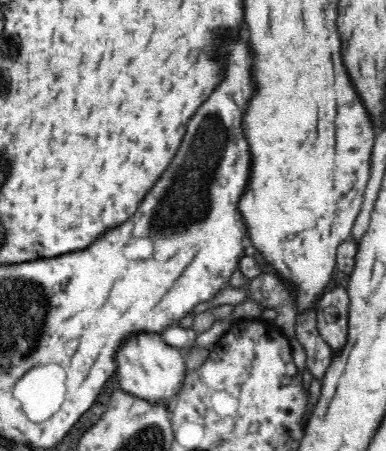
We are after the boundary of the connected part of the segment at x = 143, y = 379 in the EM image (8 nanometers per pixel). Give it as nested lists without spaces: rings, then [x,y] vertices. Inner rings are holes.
[[[136,333],[125,341],[115,353],[116,377],[120,389],[150,405],[160,404],[170,410],[188,372],[184,352],[167,345],[157,333]]]

